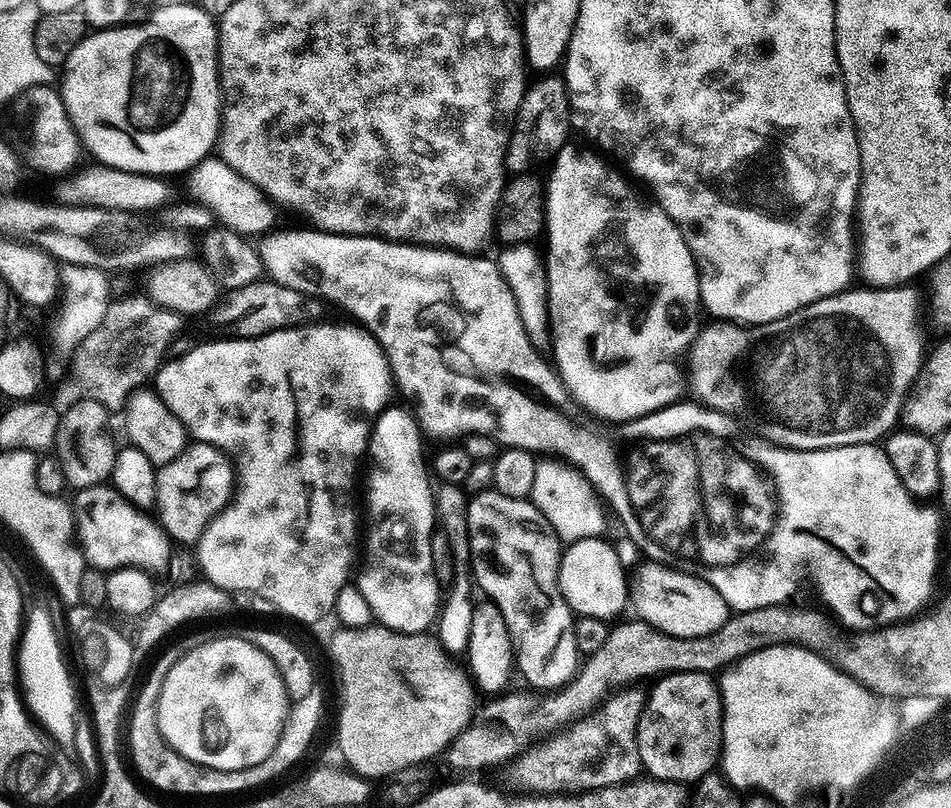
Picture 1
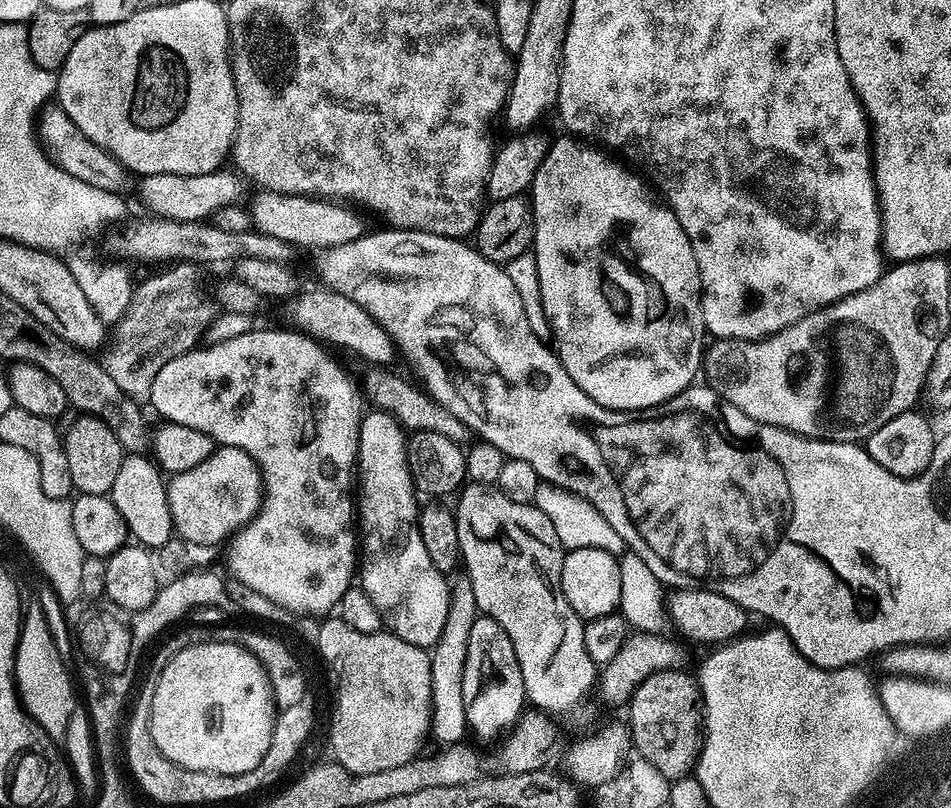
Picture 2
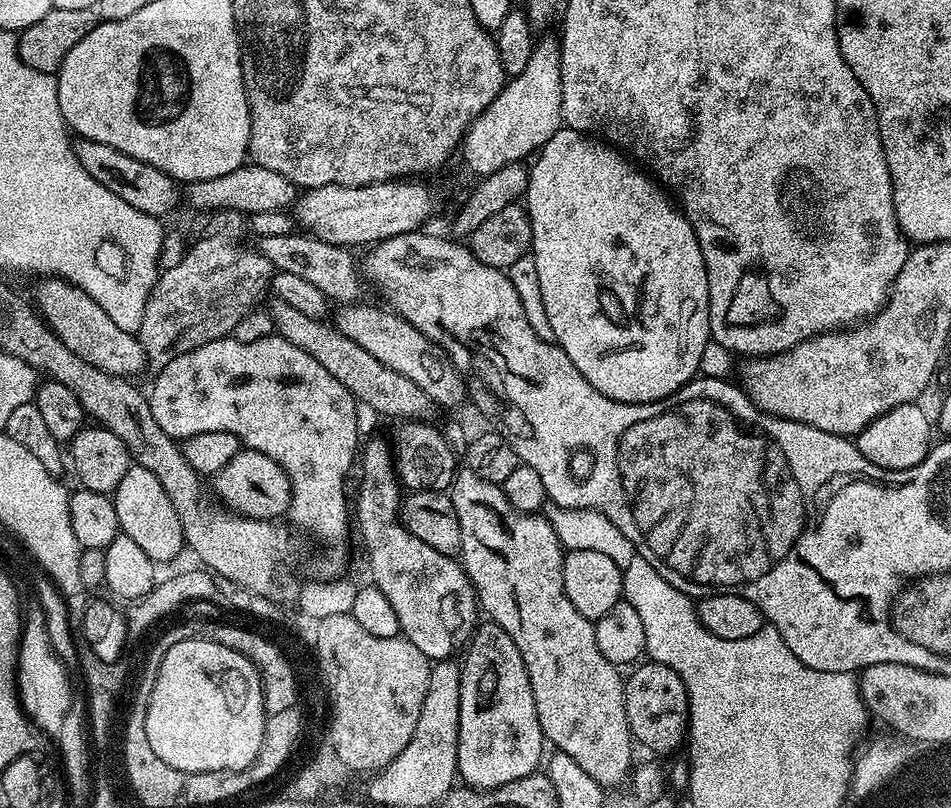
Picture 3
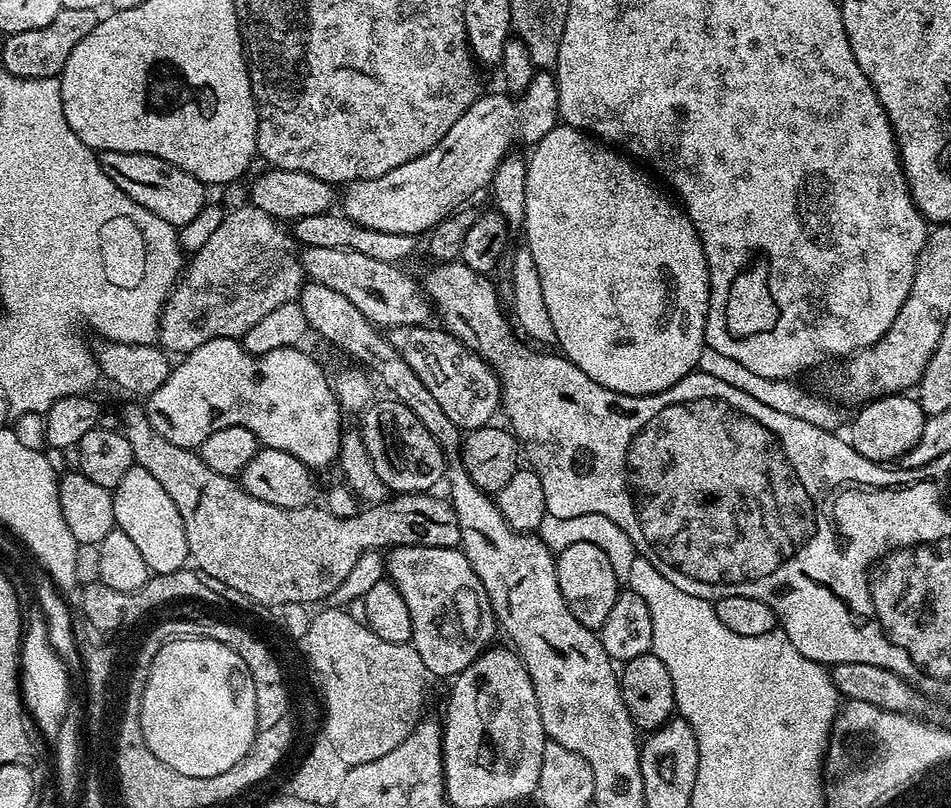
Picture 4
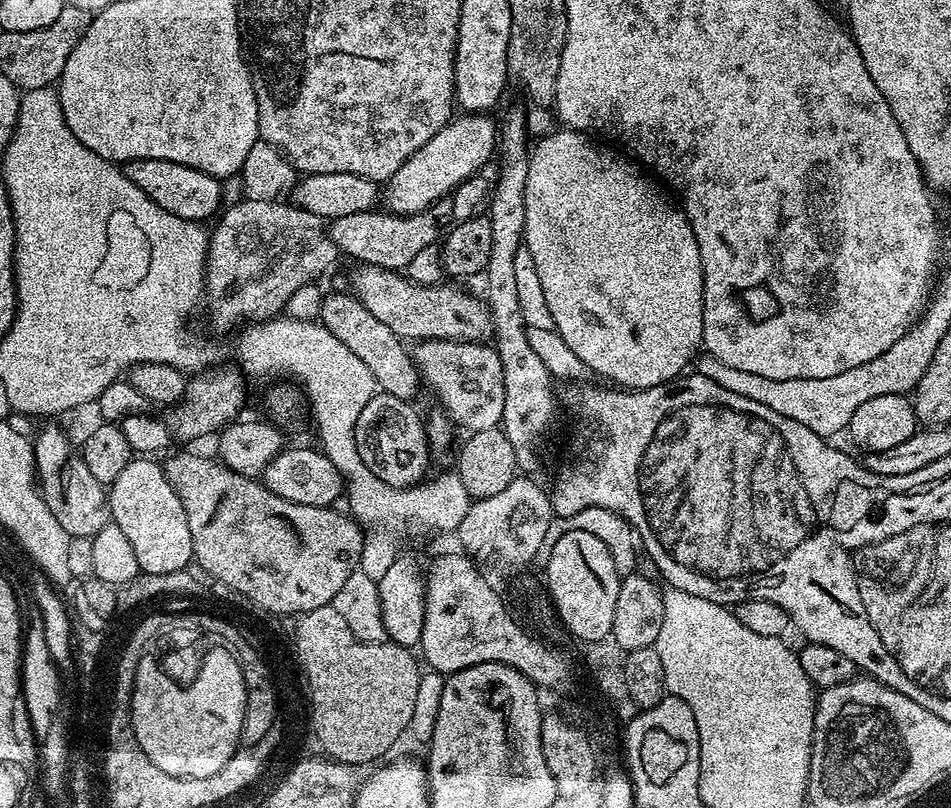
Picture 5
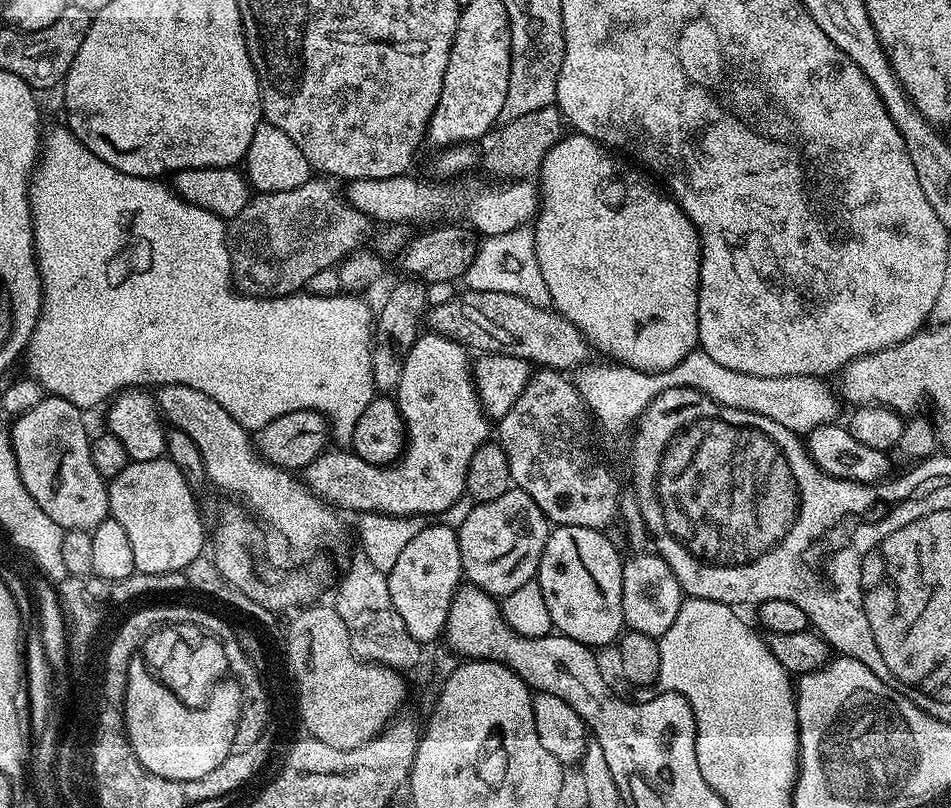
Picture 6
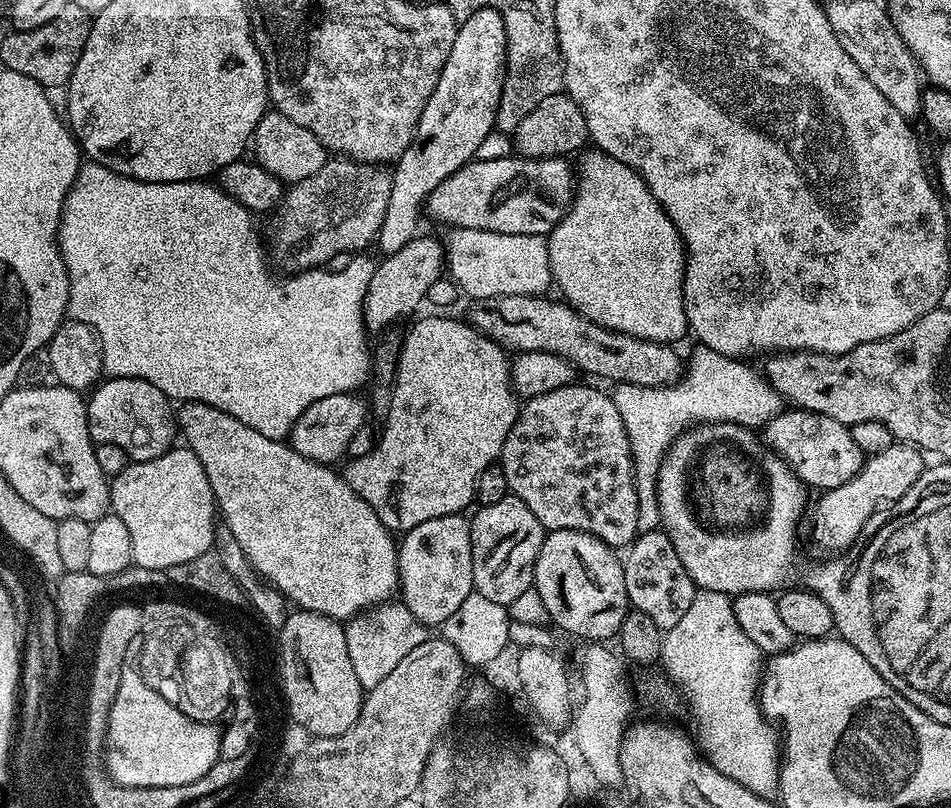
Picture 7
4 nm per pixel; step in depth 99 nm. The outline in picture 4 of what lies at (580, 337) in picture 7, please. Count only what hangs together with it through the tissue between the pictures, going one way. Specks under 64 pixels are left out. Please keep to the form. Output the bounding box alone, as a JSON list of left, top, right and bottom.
[298,246,430,329]

